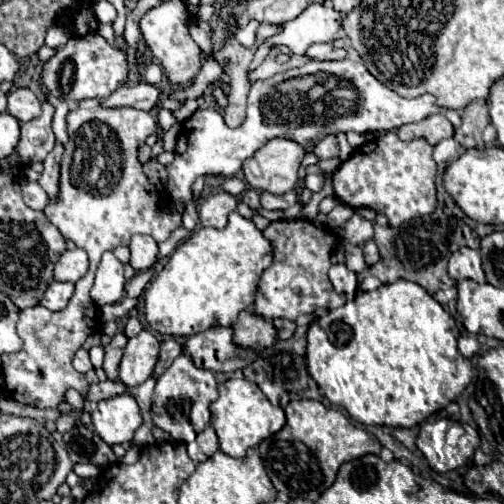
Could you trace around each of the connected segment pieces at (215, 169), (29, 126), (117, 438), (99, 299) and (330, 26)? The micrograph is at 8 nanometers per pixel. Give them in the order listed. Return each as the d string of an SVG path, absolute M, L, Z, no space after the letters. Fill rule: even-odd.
M333 60L333 62L307 62L301 68L287 70L267 80L257 80L251 86L247 118L241 126L229 128L223 116L217 110L195 110L193 116L183 122L177 146L175 160L167 166L169 178L167 190L171 198L185 202L183 226L195 230L195 206L187 206L187 196L197 176L221 174L233 176L241 170L243 162L251 158L263 144L271 138L289 138L299 142L305 148L321 142L329 134L339 132L389 132L409 122L419 122L431 114L443 112L437 104L437 98L423 94L419 98L403 98L385 84L381 84L365 66L363 60L353 62ZM335 78L335 88L331 86ZM333 88L333 90L331 90Z
M45 92L43 114L35 120L21 124L21 142L17 146L21 166L33 164L33 162L43 162L45 156L55 146L55 136L53 136L53 130L51 130L55 108L47 98L49 98L49 92Z
M115 396L115 398L109 398L109 400L101 400L101 402L97 404L97 410L91 412L91 418L93 418L95 432L97 432L109 446L131 442L135 430L143 424L141 410L139 410L139 406L137 406L137 402L135 402L133 396Z
M105 252L97 274L95 274L95 284L91 288L91 298L97 306L105 304L115 304L117 300L123 298L125 290L125 278L123 278L123 262L115 258L113 252Z
M309 4L295 20L283 24L283 32L269 38L255 54L251 70L255 70L273 48L273 44L289 46L295 54L305 54L305 50L315 42L333 42L341 32L341 14L323 4Z

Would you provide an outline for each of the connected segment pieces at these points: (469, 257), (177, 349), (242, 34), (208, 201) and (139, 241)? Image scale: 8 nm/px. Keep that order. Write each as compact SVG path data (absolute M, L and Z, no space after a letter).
M467 246L453 252L453 256L449 258L449 276L455 280L471 278L471 280L477 280L479 284L483 284L485 272L481 266L481 252L467 248Z
M167 336L161 344L161 356L159 356L159 362L155 366L155 378L161 376L161 372L165 372L165 368L169 368L169 364L183 352L183 342L179 342L177 338L171 338Z
M251 20L243 30L239 30L237 26L231 26L229 28L229 34L227 36L233 36L235 34L235 38L243 44L243 46L251 46L253 42L255 42L255 32L257 32L257 22L255 20Z
M217 192L205 198L199 204L199 220L201 226L213 226L213 228L225 228L227 216L237 208L237 198L227 192Z
M135 234L135 236L131 238L129 248L131 248L131 260L129 260L129 264L131 264L137 272L147 270L149 266L155 264L159 250L157 250L157 242L155 242L151 236Z

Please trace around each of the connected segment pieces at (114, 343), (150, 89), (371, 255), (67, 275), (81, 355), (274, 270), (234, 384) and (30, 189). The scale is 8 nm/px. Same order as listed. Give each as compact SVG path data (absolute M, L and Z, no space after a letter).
M117 332L113 336L113 340L105 346L105 362L103 362L103 368L105 368L105 372L107 372L107 376L111 380L117 378L117 368L119 368L119 362L121 362L123 350L125 350L125 344L127 344L127 336L123 332Z
M137 82L135 86L121 86L109 98L101 100L103 106L133 106L139 110L153 110L159 104L159 90L153 84Z
M369 240L365 246L363 246L363 254L365 254L365 262L369 266L373 266L375 262L379 262L379 248L375 244L375 240Z
M81 248L67 250L61 254L61 258L55 264L55 280L59 282L77 282L79 278L85 276L89 268L89 258L87 252Z
M85 348L77 350L77 354L75 354L75 358L73 358L73 366L75 366L75 370L81 372L81 374L93 370L91 360L89 360L89 350L85 350Z
M307 218L271 222L267 230L263 230L263 234L273 242L275 256L273 264L261 276L255 300L255 314L261 314L267 320L295 320L301 314L311 314L315 312L315 308L327 306L329 294L333 290L327 270L331 268L331 252L337 248L337 234L329 228L315 226Z
M227 380L219 386L219 398L211 404L211 426L219 436L221 452L233 458L243 458L247 448L257 446L285 426L285 412L281 406L273 406L257 384L247 380Z
M23 182L21 192L23 192L25 204L33 210L45 210L45 206L49 204L49 198L45 196L45 190L37 182Z

